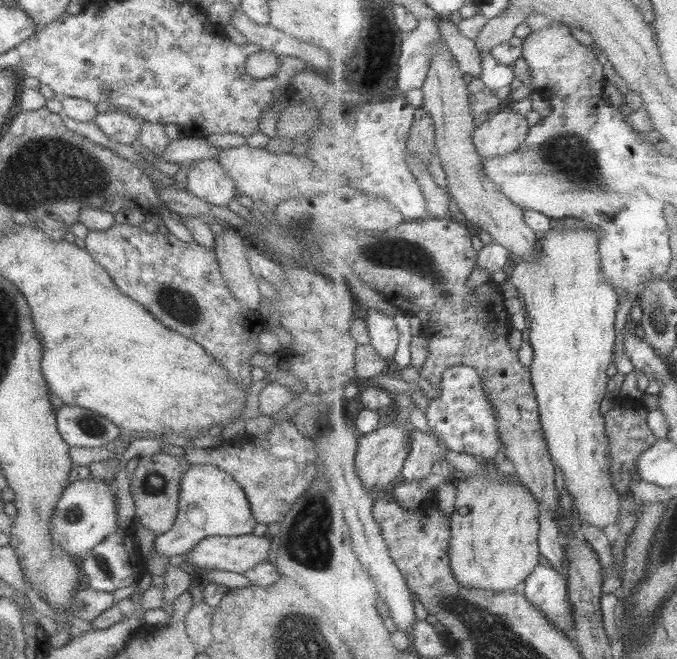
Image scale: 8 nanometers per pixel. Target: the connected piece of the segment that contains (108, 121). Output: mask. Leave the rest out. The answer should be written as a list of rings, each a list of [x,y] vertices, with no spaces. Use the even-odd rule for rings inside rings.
[[[123,109],[98,113],[94,123],[100,127],[108,137],[122,145],[132,145],[139,138],[141,124],[136,118],[126,113]]]

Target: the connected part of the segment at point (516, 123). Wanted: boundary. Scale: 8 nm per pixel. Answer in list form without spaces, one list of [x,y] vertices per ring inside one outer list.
[[[506,104],[477,128],[475,144],[484,159],[493,160],[521,150],[530,132],[526,115],[514,112],[512,106]]]

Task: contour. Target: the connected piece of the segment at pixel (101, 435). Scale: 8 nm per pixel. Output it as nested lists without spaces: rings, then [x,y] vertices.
[[[63,405],[55,412],[57,430],[70,447],[104,447],[108,442],[116,441],[123,432],[106,417],[80,406]]]

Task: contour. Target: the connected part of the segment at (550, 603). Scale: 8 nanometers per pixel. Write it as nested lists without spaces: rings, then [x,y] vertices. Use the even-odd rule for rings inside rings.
[[[542,565],[526,580],[523,590],[530,602],[538,605],[561,632],[573,637],[577,620],[566,575],[554,566]]]

